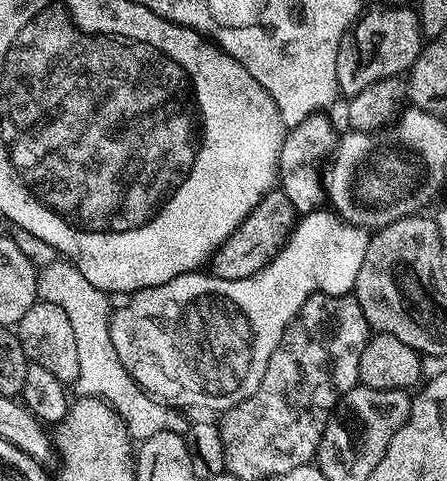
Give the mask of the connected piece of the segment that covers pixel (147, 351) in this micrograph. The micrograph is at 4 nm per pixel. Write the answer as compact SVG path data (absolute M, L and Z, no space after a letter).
M329 208L316 209L295 224L286 246L248 279L229 281L195 271L176 275L151 289L137 290L123 309L115 308L109 314L111 347L138 387L159 402L170 407L228 410L260 387L264 367L268 367L282 332L313 293L345 297L353 290L360 263L364 263L367 240L367 230L350 225Z

